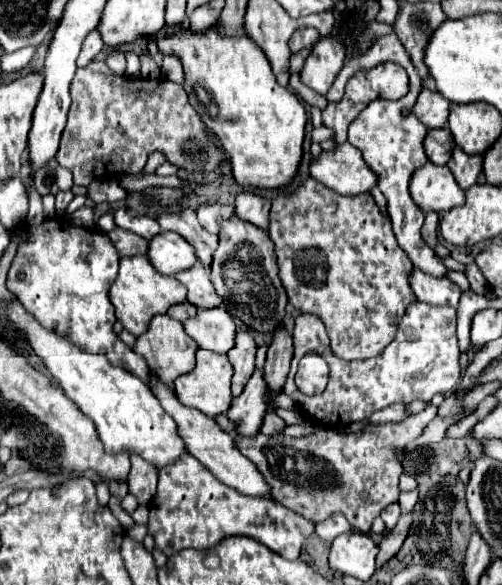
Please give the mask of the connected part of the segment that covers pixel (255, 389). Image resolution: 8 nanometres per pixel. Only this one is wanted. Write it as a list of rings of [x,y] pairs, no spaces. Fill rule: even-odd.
[[[254,371],[250,381],[246,383],[240,397],[236,397],[228,409],[228,419],[234,423],[234,435],[238,437],[256,437],[262,427],[262,419],[266,411],[277,407],[295,409],[293,400],[281,393],[270,397],[268,386],[262,379],[262,371]]]

